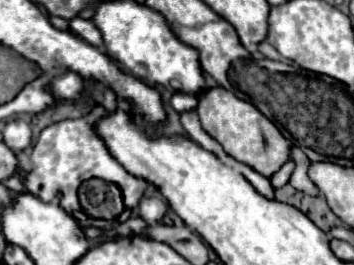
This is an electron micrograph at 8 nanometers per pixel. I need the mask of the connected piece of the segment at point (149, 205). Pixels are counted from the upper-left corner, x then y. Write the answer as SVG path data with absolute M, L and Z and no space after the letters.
M142 199L138 203L136 211L148 223L158 223L164 217L164 213L166 213L166 205L160 199Z

